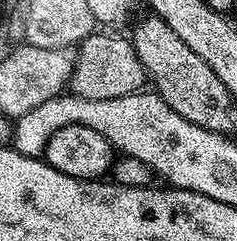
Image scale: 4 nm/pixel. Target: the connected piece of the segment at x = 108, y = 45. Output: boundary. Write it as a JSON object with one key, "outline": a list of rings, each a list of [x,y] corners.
{"outline":[[[101,32],[89,34],[77,47],[76,55],[74,71],[71,72],[68,86],[79,98],[108,100],[128,96],[139,93],[143,89],[142,81],[147,81],[147,72],[142,67],[140,57],[134,51],[129,37],[109,38]]]}

